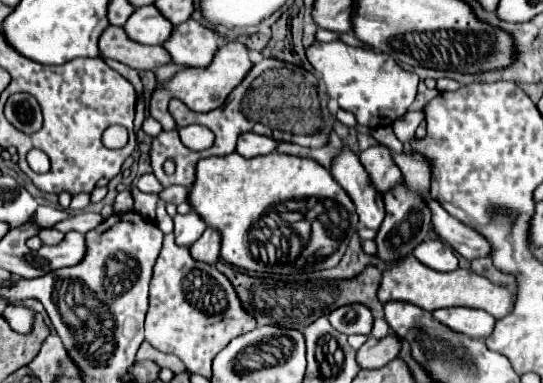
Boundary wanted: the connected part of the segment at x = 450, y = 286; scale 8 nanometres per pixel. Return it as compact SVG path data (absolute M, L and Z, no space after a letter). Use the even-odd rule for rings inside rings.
M408 255L400 261L396 261L390 269L382 273L382 283L378 289L378 299L382 303L388 301L408 301L414 303L426 311L442 309L442 307L474 307L488 311L496 319L502 319L510 313L512 301L514 301L514 289L512 287L502 287L490 283L486 277L476 275L470 269L456 269L450 273L440 273L440 271L430 271L430 267L422 265L416 257Z

